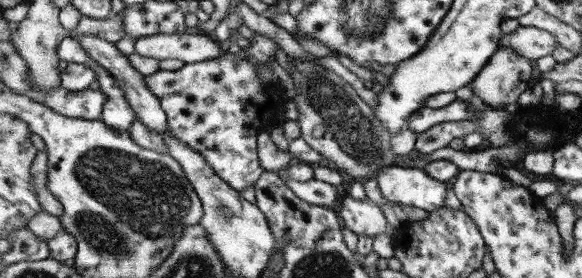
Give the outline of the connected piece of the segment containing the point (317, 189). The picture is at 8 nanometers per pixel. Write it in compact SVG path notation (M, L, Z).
M286 170L279 173L288 183L290 189L303 201L310 202L311 205L321 208L335 208L340 203L337 186L331 183L319 179L313 179L312 182L297 182L287 177Z

